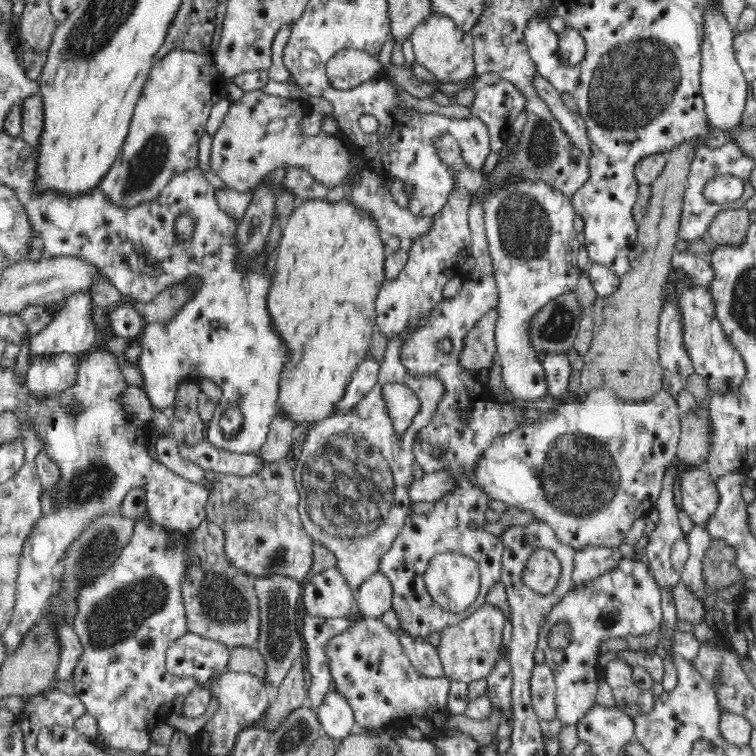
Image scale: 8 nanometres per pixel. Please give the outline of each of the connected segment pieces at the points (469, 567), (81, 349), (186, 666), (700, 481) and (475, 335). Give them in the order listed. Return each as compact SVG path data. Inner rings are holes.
M440 553L433 556L424 571L427 593L442 610L458 614L464 612L479 596L480 573L478 563L469 556L457 553Z
M88 291L72 294L66 299L66 304L61 310L55 312L50 324L38 334L29 337L29 360L34 360L36 356L62 354L70 354L74 358L78 358L88 350L92 350L94 340L96 340L97 328L95 328L95 323L90 315L93 309L91 306L94 306L94 303L92 303L92 297L90 297L90 292Z
M188 632L166 650L166 669L176 678L194 676L203 686L216 674L227 670L231 648Z
M684 466L680 471L683 472L678 480L680 481L680 496L682 496L681 510L686 511L686 514L690 516L694 524L704 524L718 510L718 498L720 498L720 495L718 495L717 483L714 483L714 479L710 477L707 468L703 466Z
M497 309L487 312L464 337L458 359L462 368L475 372L490 368L496 359L495 328L498 320Z

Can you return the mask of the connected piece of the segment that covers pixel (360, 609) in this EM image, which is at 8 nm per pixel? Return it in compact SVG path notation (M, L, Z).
M380 570L365 580L356 592L358 618L381 618L392 606L393 591L390 581Z

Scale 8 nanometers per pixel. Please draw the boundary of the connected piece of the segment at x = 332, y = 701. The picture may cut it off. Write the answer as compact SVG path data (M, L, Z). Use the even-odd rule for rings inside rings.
M334 688L325 695L324 701L316 710L316 715L323 733L336 742L350 736L357 728L356 718L350 705L346 704L344 697L340 697Z

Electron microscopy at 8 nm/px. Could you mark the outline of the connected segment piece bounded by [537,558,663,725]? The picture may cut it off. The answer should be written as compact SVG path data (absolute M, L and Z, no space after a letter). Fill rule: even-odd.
M622 558L618 564L601 577L573 587L551 608L545 616L538 633L538 649L546 654L545 664L549 665L555 677L556 684L556 719L562 725L576 725L597 704L597 690L601 668L600 644L609 638L626 638L626 636L640 637L660 629L663 620L661 609L662 589L652 576L650 569L640 559ZM556 623L570 623L572 628L572 641L563 650L554 650L548 645L548 634L552 625Z

